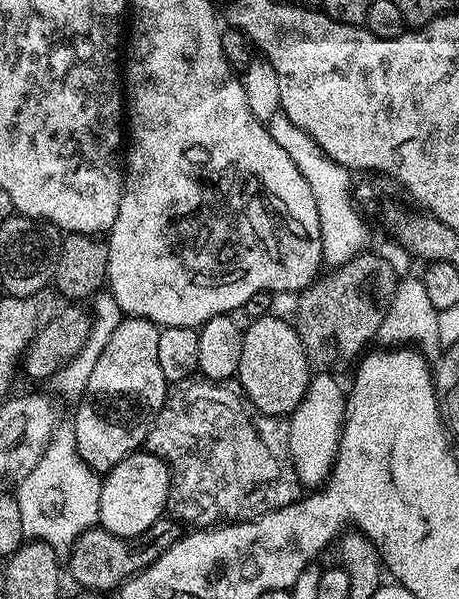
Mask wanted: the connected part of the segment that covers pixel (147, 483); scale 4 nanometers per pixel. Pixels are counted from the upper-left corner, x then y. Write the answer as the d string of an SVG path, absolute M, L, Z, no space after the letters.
M146 452L130 454L121 460L121 464L102 475L102 479L98 525L110 534L135 538L164 517L171 487L171 472L162 458Z

